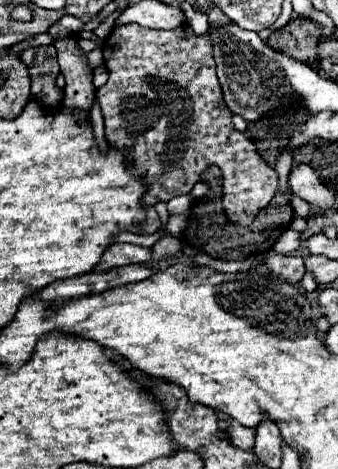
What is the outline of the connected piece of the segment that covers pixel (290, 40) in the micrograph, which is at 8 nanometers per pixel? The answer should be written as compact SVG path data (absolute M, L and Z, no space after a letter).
M293 18L281 30L269 34L267 44L275 50L283 50L293 58L313 64L315 62L315 42L321 36L321 24L309 18Z

